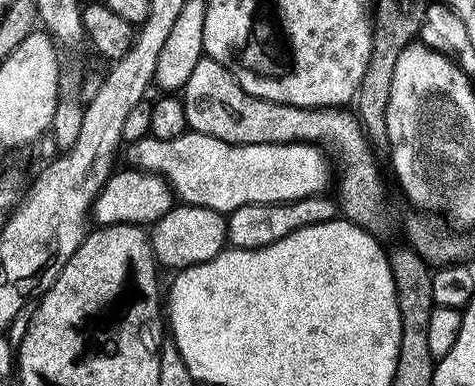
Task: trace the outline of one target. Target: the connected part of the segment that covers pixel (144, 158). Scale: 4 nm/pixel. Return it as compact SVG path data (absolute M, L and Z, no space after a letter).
M188 129L173 139L159 139L146 136L126 147L127 158L132 167L144 172L162 175L171 187L174 197L189 206L204 206L228 215L242 206L268 206L271 202L296 202L302 198L313 198L324 193L323 189L333 182L331 166L318 145L309 141L269 144L227 143L213 136Z

